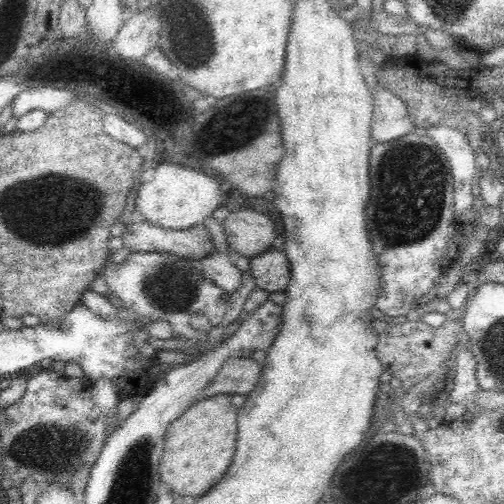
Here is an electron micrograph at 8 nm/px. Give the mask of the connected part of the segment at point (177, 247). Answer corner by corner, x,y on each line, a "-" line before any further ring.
137,217
121,237
132,253
166,252
192,260
210,255
217,243
203,222
186,230
168,230

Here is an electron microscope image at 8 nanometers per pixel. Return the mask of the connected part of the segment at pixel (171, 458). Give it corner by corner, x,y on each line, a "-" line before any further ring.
218,395
196,401
168,428
168,444
163,450
160,478
178,496
206,494
228,470
236,446
236,412
232,396

